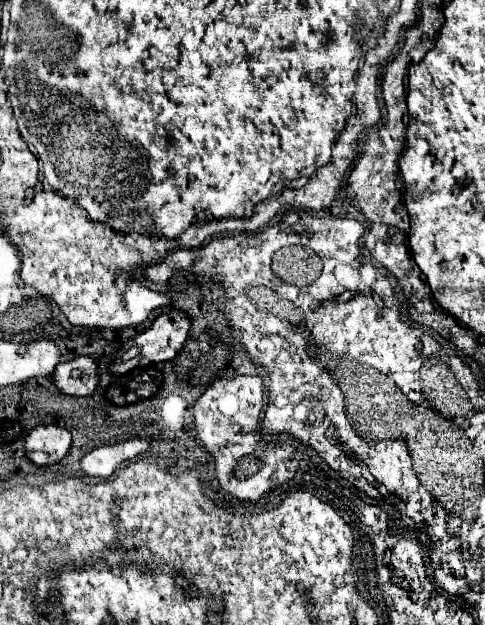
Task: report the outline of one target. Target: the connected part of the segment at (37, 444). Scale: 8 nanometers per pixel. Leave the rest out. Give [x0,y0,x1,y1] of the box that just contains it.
[25,426,71,464]

